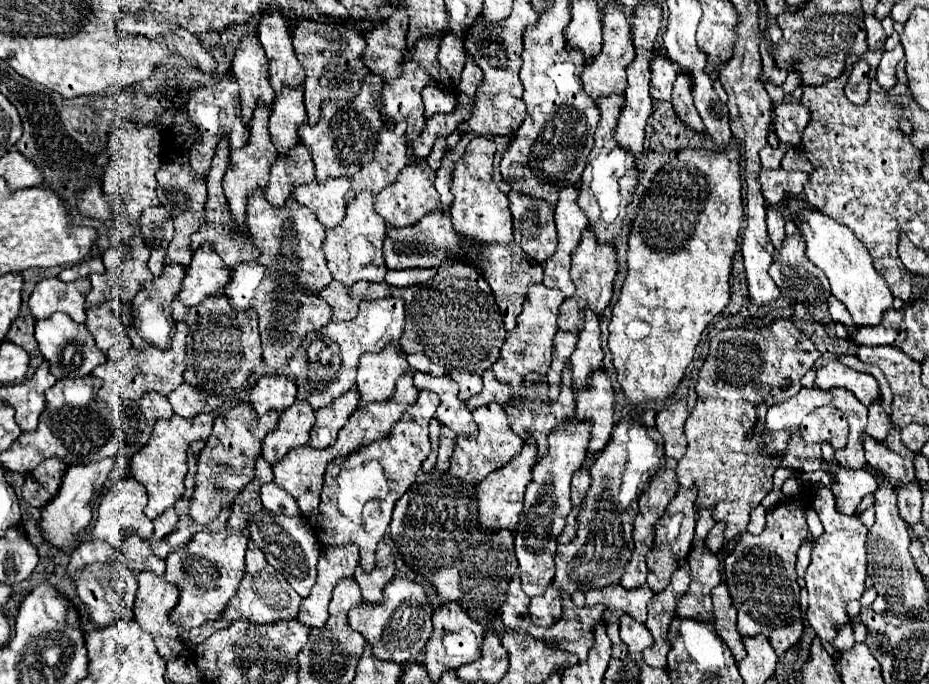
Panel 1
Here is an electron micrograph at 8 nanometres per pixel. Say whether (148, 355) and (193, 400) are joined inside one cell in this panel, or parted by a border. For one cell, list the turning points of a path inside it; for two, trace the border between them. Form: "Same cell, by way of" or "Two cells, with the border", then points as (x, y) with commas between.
Two cells, with the border (167, 397), (168, 394), (170, 394), (170, 392), (173, 392), (174, 390), (176, 390), (176, 388), (179, 388), (184, 383)

